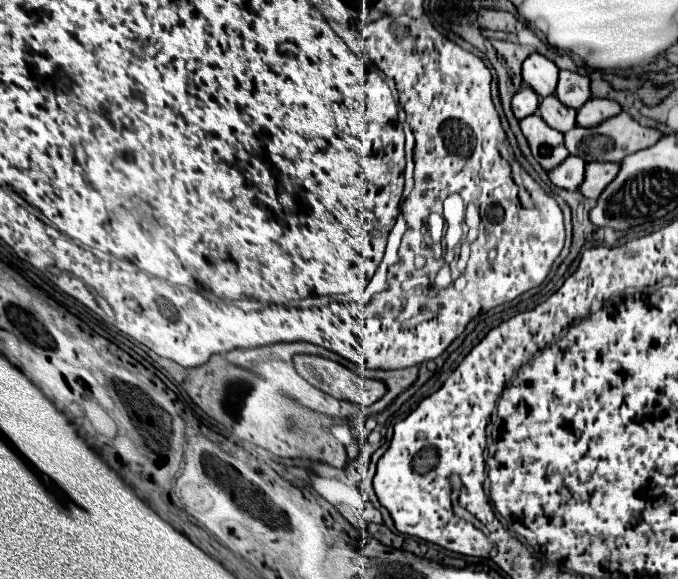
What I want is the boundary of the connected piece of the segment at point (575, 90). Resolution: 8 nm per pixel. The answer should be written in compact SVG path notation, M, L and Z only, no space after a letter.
M559 72L559 82L555 88L555 96L569 108L579 110L589 98L591 98L591 90L589 90L589 78L581 76L577 72Z

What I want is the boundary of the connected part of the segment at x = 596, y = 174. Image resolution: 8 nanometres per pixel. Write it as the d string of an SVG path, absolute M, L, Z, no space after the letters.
M589 162L585 166L585 178L583 184L579 186L579 192L589 200L597 200L599 192L603 192L603 188L615 178L617 172L619 172L619 164Z

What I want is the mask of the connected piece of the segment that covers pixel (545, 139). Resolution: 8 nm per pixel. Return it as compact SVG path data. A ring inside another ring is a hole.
M539 114L523 118L521 130L529 142L533 158L541 164L543 170L555 168L563 158L569 156L567 148L563 148L563 134L549 128Z

